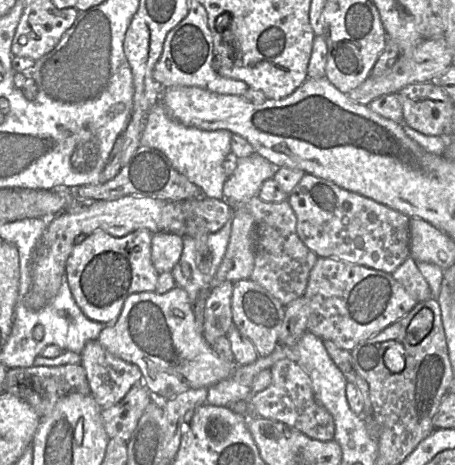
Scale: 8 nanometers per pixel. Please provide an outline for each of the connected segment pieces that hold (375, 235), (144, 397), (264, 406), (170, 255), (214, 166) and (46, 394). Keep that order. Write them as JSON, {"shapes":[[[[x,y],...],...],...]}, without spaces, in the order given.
{"shapes":[[[[305,174],[288,202],[296,219],[296,232],[303,244],[321,258],[335,258],[388,274],[409,257],[409,217],[334,183]]],[[[143,383],[132,387],[117,404],[102,408],[101,417],[108,437],[128,442],[146,407],[156,399]]],[[[289,359],[279,360],[271,366],[270,371],[272,376],[270,385],[249,398],[249,404],[256,416],[280,421],[311,439],[332,440],[335,433],[333,417],[316,401],[311,379],[306,371]]],[[[158,232],[152,235],[151,260],[158,274],[172,272],[183,250],[183,236]]],[[[159,101],[147,115],[140,145],[162,152],[179,173],[202,190],[205,197],[222,200],[223,187],[229,178],[225,174],[223,162],[231,152],[232,134],[226,130],[206,131],[186,126],[174,120]]],[[[80,364],[56,367],[31,366],[8,369],[3,393],[11,393],[28,403],[42,418],[52,411],[60,398],[70,393],[90,394],[90,387],[85,370]]]]}

